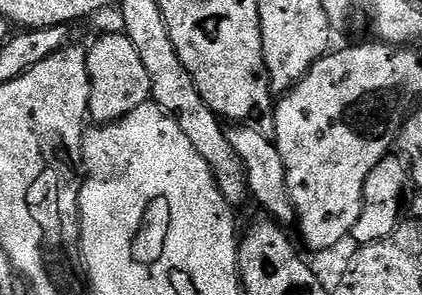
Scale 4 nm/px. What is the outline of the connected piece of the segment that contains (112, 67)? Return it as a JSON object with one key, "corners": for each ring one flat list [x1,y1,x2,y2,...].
{"corners":[[117,32,106,33,103,37,96,38,86,49,86,62,90,76,90,111,88,117,91,122,98,125,111,125,132,111,143,108,151,100,148,70,144,68,144,62,141,61,140,55,136,52,136,47,132,47,132,39,128,39,125,32]]}

